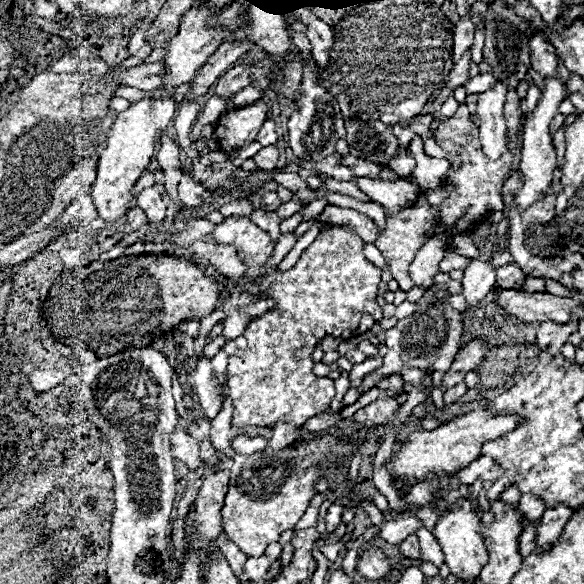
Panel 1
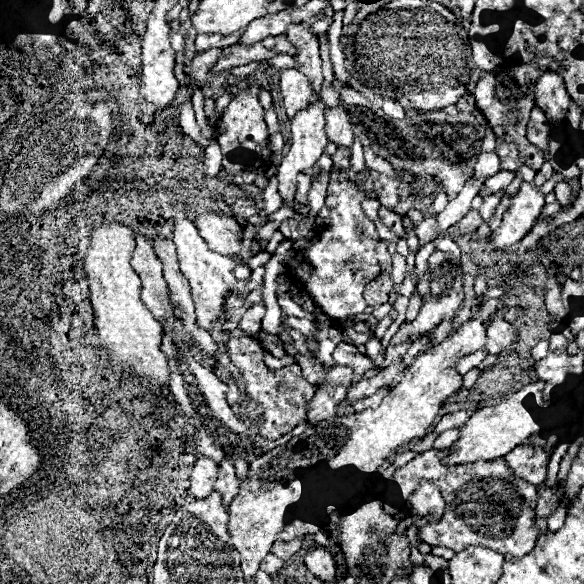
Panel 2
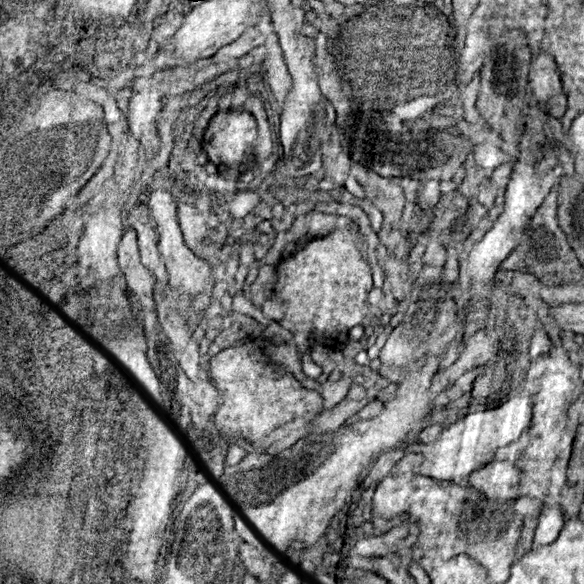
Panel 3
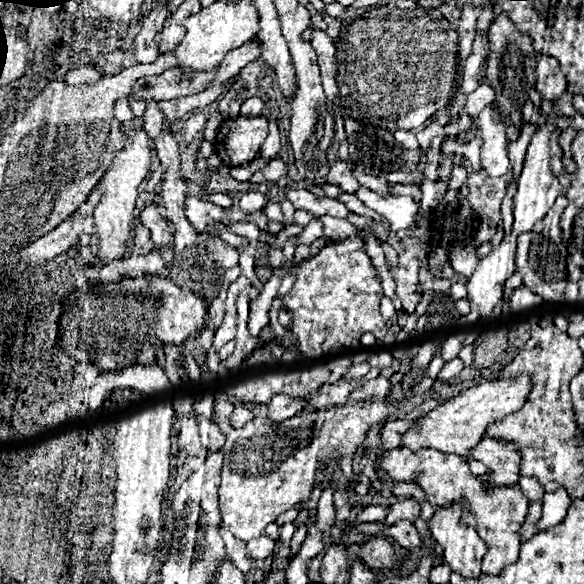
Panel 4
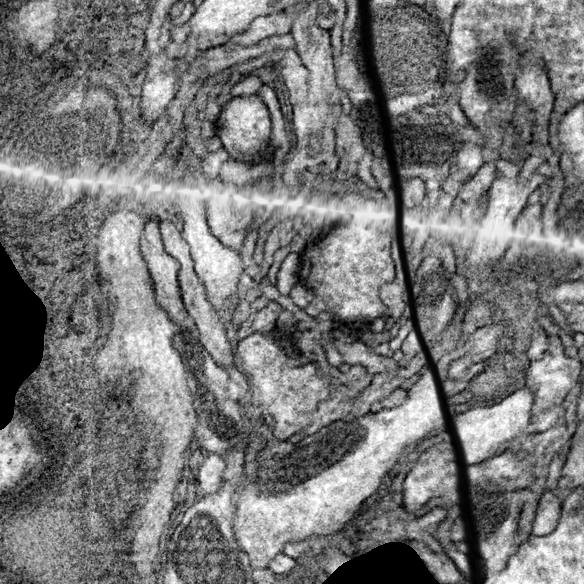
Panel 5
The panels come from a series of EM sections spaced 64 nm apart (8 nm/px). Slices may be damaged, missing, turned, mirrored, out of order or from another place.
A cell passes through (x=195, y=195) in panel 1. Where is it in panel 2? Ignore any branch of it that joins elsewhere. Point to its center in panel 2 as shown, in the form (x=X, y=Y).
(x=224, y=236)

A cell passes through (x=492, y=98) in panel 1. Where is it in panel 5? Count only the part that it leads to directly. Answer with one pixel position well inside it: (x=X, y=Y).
(x=470, y=158)

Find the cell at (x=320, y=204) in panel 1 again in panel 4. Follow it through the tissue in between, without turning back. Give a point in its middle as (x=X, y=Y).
(x=313, y=231)

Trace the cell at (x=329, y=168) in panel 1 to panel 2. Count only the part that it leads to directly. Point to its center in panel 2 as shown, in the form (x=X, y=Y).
(x=339, y=128)

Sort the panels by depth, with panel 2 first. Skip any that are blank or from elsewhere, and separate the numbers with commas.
2, 5, 3, 4, 1

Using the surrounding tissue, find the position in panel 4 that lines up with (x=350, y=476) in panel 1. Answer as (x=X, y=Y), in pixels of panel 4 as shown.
(x=346, y=456)

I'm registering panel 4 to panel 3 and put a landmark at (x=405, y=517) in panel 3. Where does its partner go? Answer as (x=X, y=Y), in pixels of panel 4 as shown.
(x=413, y=486)

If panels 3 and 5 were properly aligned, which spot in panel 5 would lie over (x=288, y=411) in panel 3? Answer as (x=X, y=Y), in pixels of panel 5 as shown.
(x=312, y=398)

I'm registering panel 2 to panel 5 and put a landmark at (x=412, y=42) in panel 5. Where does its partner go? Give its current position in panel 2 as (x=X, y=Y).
(x=434, y=40)

